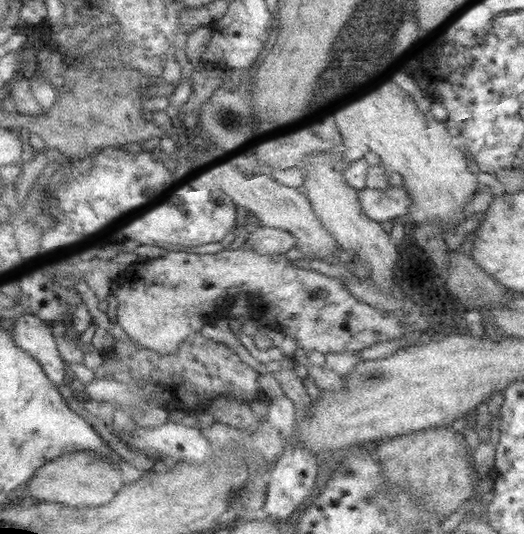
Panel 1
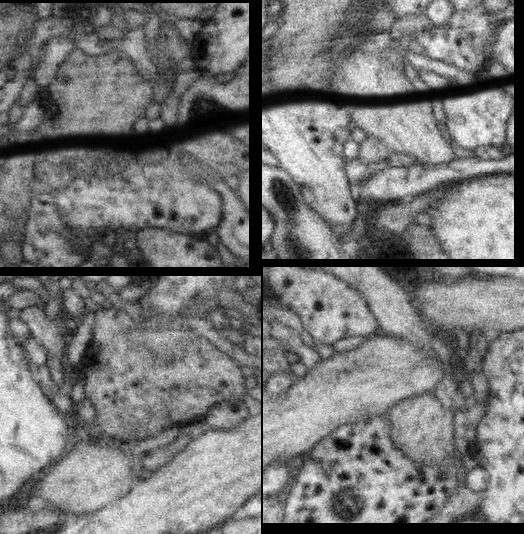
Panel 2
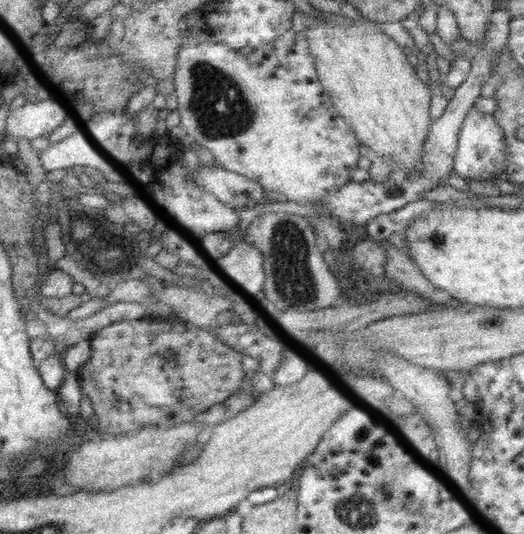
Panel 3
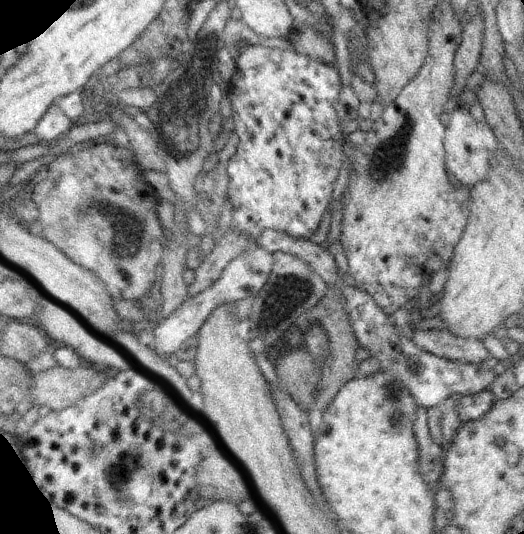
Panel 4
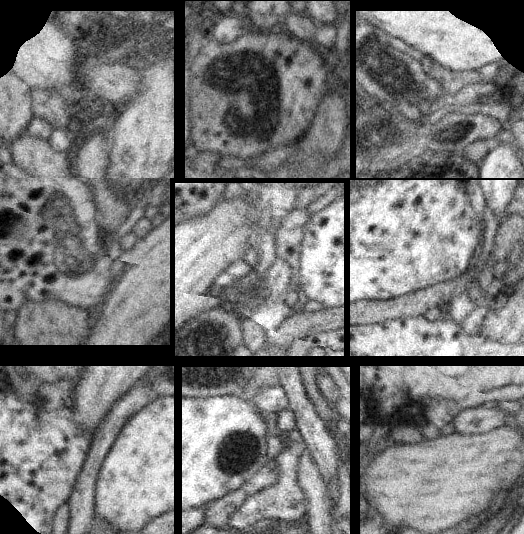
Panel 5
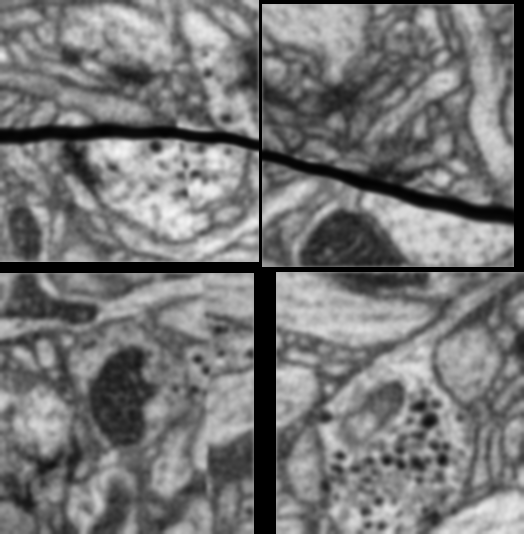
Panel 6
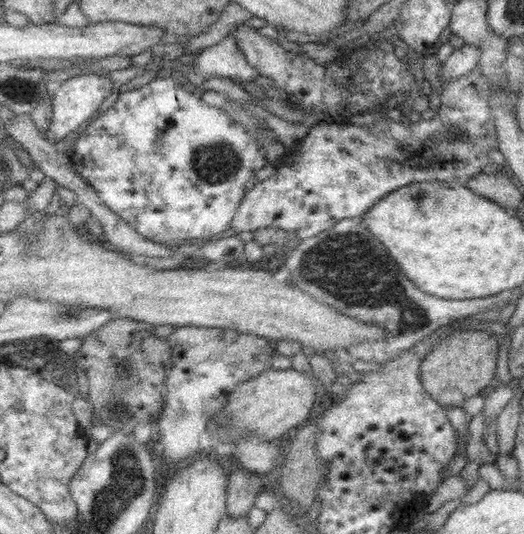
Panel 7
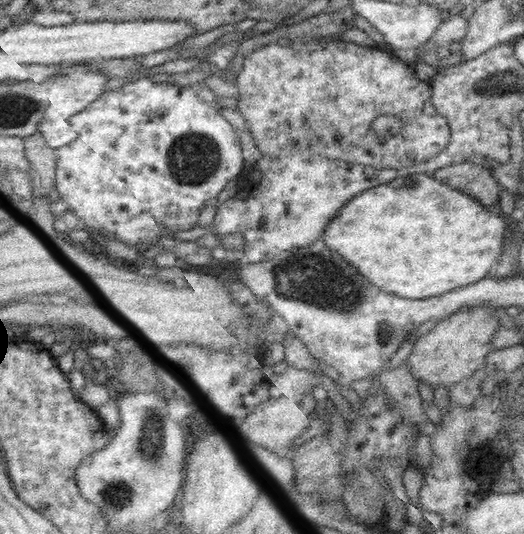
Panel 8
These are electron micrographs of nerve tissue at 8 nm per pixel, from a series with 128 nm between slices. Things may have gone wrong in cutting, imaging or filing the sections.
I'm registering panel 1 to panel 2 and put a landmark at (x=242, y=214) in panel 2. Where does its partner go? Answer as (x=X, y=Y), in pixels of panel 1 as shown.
(x=257, y=227)

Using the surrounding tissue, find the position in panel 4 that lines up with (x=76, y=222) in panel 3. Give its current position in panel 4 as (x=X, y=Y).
(x=189, y=88)

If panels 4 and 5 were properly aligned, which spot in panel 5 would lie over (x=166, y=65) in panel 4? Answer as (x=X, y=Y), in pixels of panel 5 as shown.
(x=411, y=100)

